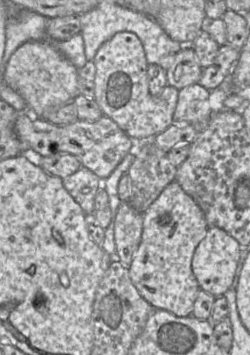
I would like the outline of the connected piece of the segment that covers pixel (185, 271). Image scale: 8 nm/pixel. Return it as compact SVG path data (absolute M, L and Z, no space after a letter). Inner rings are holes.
M175 180L168 184L158 198L143 214L143 232L140 245L128 267L132 283L140 295L155 309L162 309L178 317L192 315L194 302L200 286L192 271L192 258L198 244L203 240L209 225L197 202Z

